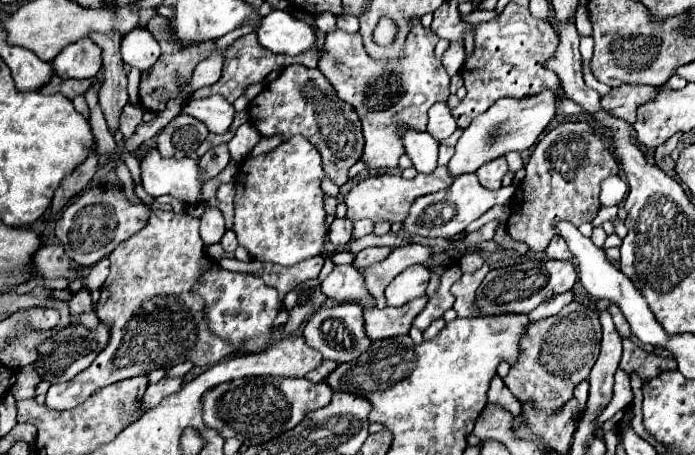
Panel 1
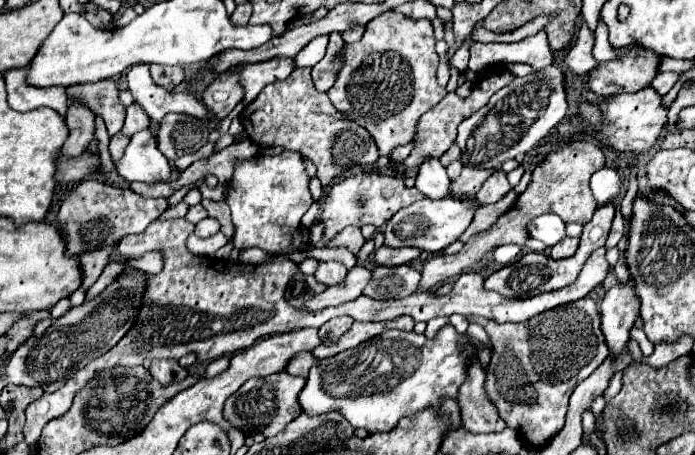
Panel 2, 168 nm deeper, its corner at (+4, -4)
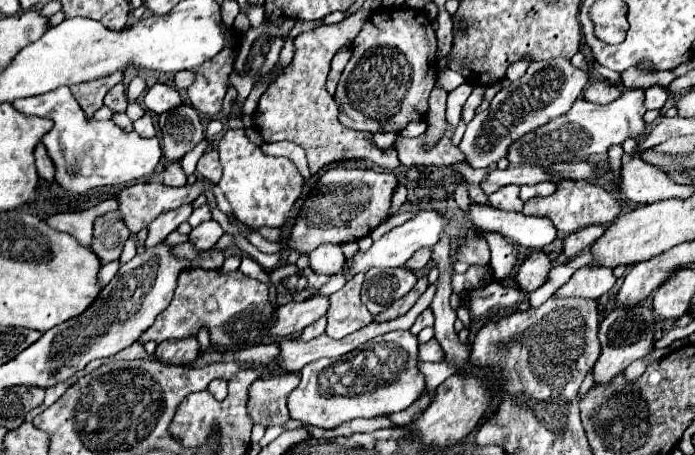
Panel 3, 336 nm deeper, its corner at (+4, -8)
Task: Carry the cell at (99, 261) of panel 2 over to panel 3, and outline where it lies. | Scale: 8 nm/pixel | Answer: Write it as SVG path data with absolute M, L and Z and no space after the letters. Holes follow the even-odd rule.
M107 212L95 220L95 238L91 250L103 264L117 260L123 252L125 240L131 236L119 212Z

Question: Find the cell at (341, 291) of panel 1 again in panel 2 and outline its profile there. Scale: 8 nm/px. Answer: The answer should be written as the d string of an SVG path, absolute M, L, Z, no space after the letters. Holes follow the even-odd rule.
M323 262L315 272L317 282L325 286L337 286L345 280L345 276L347 276L347 268L339 262Z

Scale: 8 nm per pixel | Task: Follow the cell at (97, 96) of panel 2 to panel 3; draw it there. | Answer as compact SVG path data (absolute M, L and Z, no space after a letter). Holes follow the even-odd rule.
M117 84L107 92L105 106L109 106L113 112L123 112L127 108L127 98L125 98L125 86L123 84Z

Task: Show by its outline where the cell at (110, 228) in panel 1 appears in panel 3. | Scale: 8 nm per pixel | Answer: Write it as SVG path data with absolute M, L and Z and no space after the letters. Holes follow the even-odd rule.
M197 180L179 188L163 186L161 182L137 182L117 194L119 212L125 216L125 224L133 234L147 228L161 212L173 210L183 204L191 204L197 196L213 186L211 180Z

